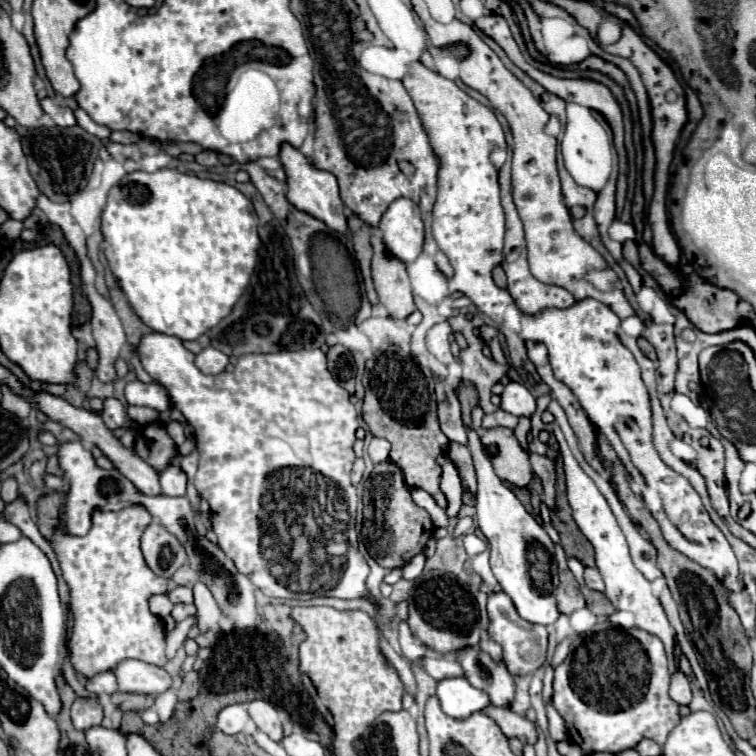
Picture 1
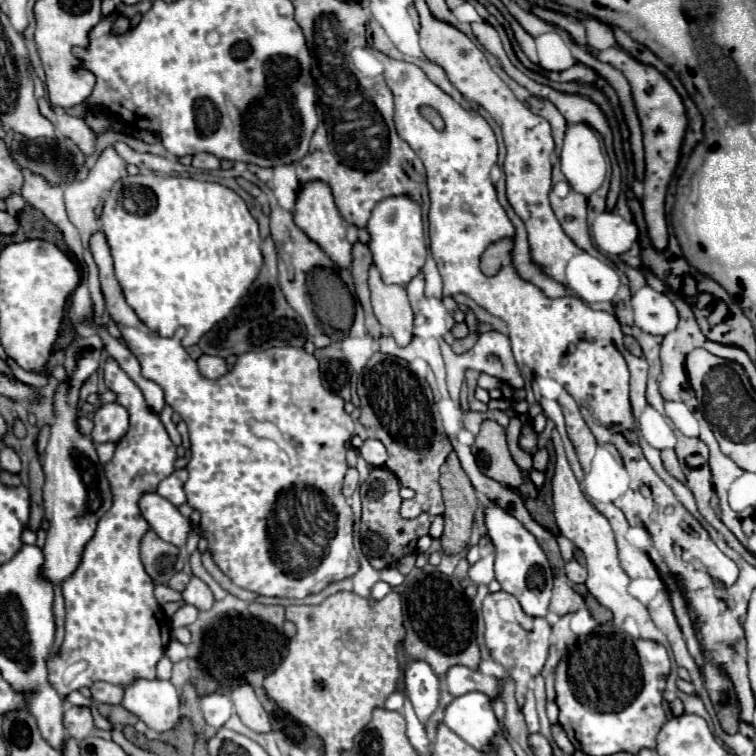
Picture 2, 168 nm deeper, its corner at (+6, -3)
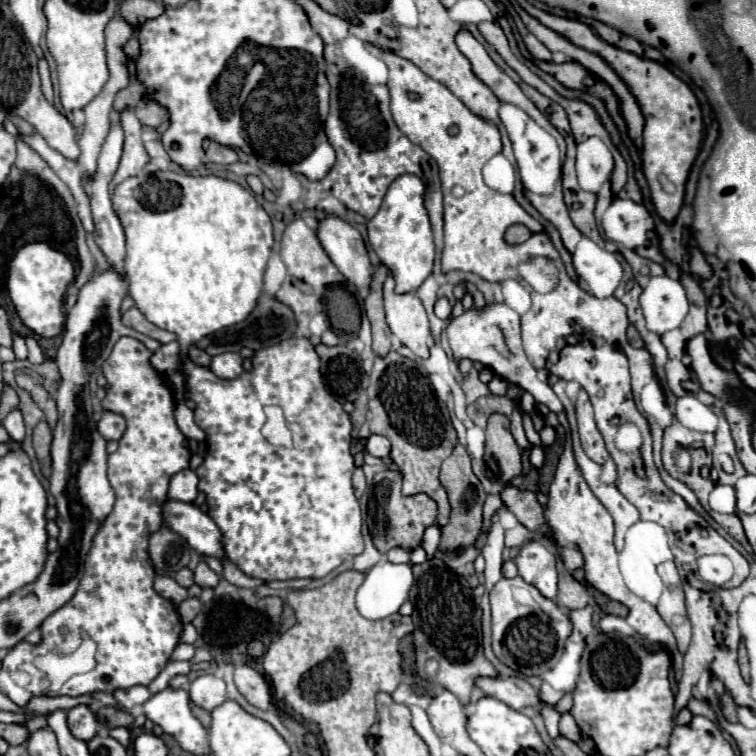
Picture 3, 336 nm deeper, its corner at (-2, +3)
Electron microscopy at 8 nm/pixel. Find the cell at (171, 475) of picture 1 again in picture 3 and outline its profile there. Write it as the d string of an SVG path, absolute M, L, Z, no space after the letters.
M186 468L172 476L168 498L180 500L180 502L194 502L196 496L198 496L198 476L194 470Z

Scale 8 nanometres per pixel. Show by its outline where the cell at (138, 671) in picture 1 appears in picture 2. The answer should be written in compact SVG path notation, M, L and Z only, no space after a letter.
M134 680L124 688L122 706L158 734L180 722L180 698L168 680Z

